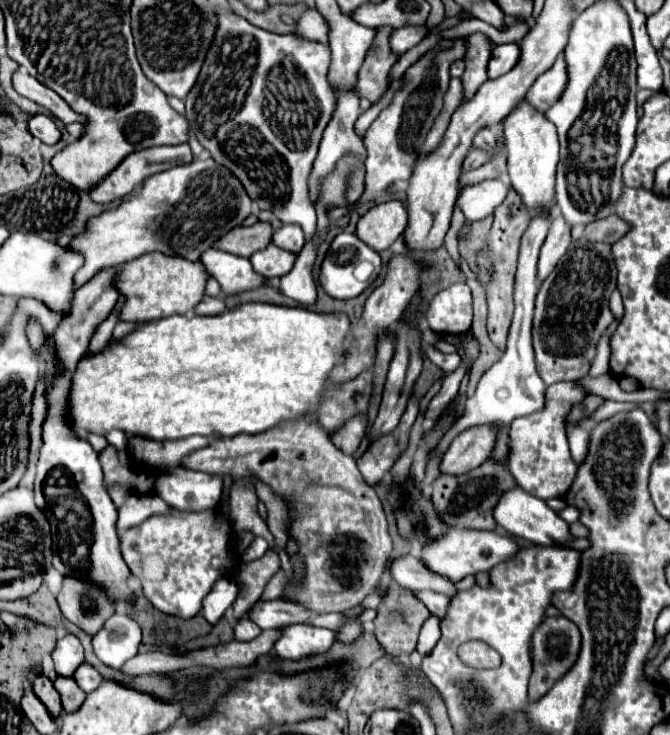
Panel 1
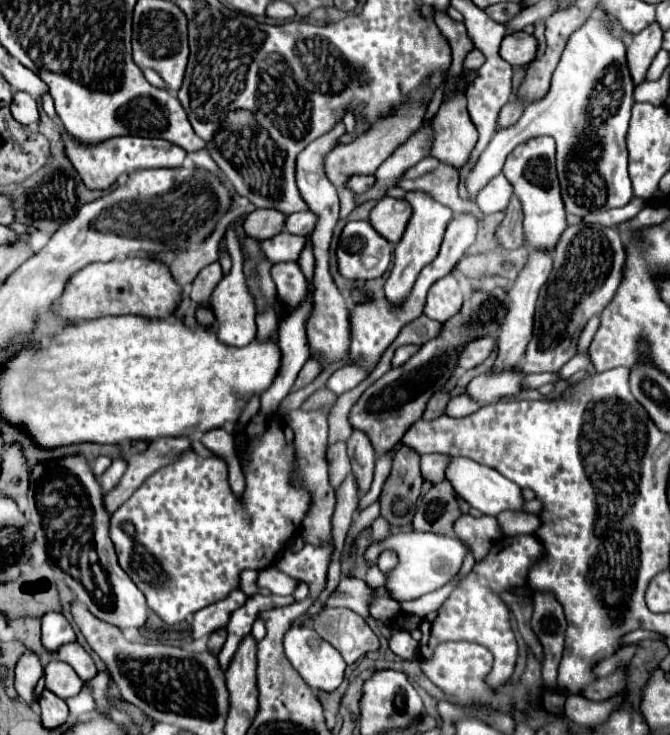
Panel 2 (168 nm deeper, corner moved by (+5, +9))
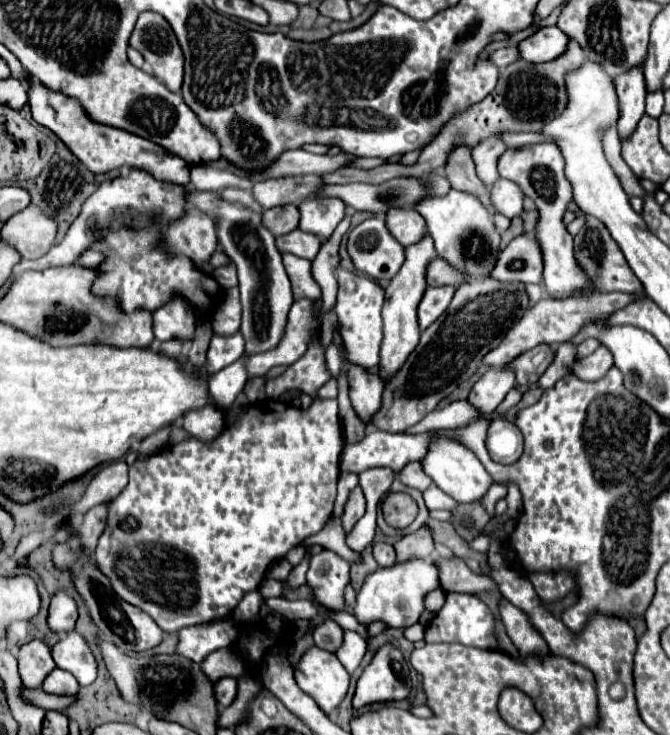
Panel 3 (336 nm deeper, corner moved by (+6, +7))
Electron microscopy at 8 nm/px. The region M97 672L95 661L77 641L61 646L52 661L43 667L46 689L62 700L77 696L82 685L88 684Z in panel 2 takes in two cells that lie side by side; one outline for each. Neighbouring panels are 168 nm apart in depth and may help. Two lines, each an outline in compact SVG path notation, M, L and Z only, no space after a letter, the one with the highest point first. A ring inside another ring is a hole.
M77 641L61 646L55 657L61 662L69 664L84 684L88 684L89 680L93 679L98 672L95 661Z
M56 657L43 667L43 674L46 678L46 689L54 692L62 700L77 696L84 684L69 664Z

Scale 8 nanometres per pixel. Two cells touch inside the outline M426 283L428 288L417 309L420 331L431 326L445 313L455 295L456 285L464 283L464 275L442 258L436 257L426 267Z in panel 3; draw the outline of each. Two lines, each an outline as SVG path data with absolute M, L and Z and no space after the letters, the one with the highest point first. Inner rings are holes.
M436 257L426 267L426 283L427 287L456 286L464 283L464 275L442 258Z
M446 285L439 287L428 287L421 297L421 302L417 309L417 318L420 331L436 322L441 314L445 313L449 303L455 295L456 286Z

